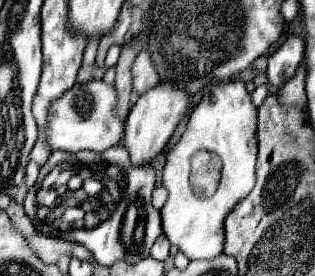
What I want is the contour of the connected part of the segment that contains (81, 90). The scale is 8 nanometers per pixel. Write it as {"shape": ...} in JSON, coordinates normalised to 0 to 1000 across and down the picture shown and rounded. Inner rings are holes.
{"shape":[[[283,293],[270,308],[238,308],[187,351],[156,402],[149,453],[149,525],[175,547],[333,547],[390,511],[397,438],[365,417],[371,330],[333,293]]]}

